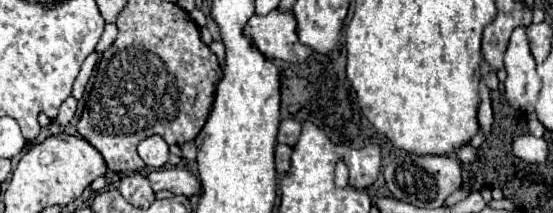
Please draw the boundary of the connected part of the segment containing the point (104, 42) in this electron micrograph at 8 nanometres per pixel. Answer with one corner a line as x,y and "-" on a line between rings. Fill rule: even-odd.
114,23
106,25
106,29
104,29
104,33
102,33
102,37
100,37
98,45
96,45
96,53
104,53
104,51
116,41
116,35
118,35
116,25
114,25

